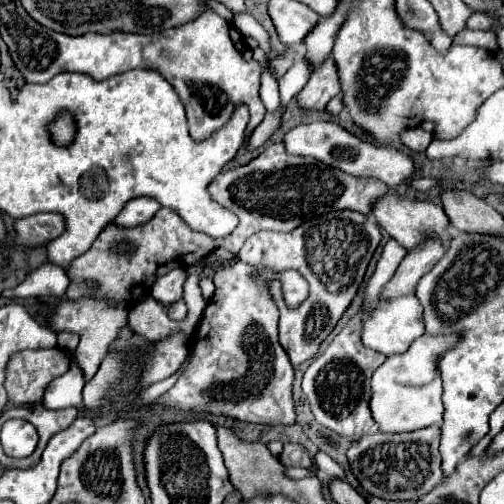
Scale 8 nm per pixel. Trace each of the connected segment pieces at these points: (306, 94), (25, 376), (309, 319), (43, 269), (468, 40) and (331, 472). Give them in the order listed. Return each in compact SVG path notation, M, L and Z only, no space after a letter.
M328 58L308 80L298 94L298 106L302 110L324 110L326 104L340 92L334 60Z
M52 348L52 350L24 350L18 352L10 358L8 368L6 368L6 390L8 390L8 398L12 404L20 406L20 404L38 404L42 400L44 388L48 386L48 382L52 382L54 378L60 376L60 372L64 374L68 370L68 354L60 348Z
M332 210L328 216L320 216L318 222L304 222L292 232L258 232L246 240L238 252L240 260L274 272L298 270L310 284L310 296L298 308L284 304L284 296L280 296L280 280L270 284L270 294L274 294L274 302L278 302L280 308L280 342L288 352L292 366L310 360L322 340L332 332L356 296L380 238L380 230L370 216L354 210Z
M42 264L30 270L14 290L12 296L20 298L48 298L48 296L64 296L68 288L68 276L60 266Z
M460 30L456 36L454 36L454 44L468 44L468 46L482 46L486 50L496 50L498 44L496 44L496 38L490 30Z
M318 450L312 460L314 460L314 464L318 466L320 474L324 474L324 476L328 476L328 478L344 478L342 466L340 466L338 462L334 462L334 460L332 460L328 454L324 454L322 450Z

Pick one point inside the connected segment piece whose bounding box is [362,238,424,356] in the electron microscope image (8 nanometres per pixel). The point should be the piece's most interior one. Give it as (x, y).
(390, 326)

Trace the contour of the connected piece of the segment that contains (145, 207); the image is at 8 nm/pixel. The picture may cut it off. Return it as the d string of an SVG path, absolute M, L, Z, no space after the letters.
M140 196L140 198L130 200L122 208L122 212L114 220L114 224L116 226L140 226L140 224L146 224L158 210L160 210L160 202L156 198Z

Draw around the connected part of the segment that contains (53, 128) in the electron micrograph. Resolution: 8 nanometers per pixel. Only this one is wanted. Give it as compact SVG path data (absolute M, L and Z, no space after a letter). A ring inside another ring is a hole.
M60 112L56 116L56 120L50 124L48 132L50 132L50 140L56 144L56 146L70 146L74 142L74 136L76 136L76 122L74 118L68 114L68 112Z

